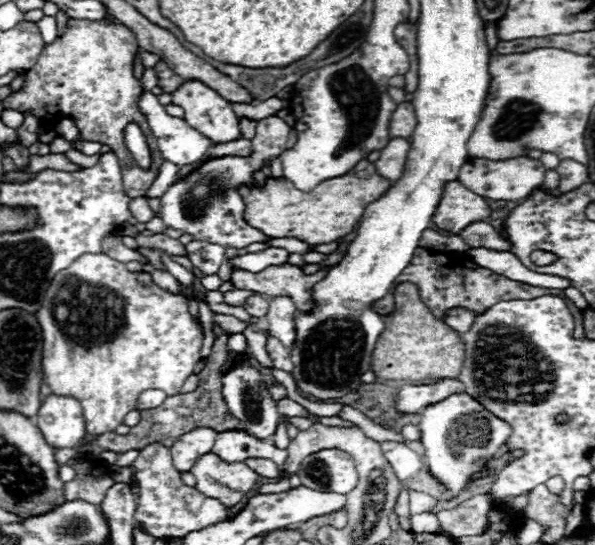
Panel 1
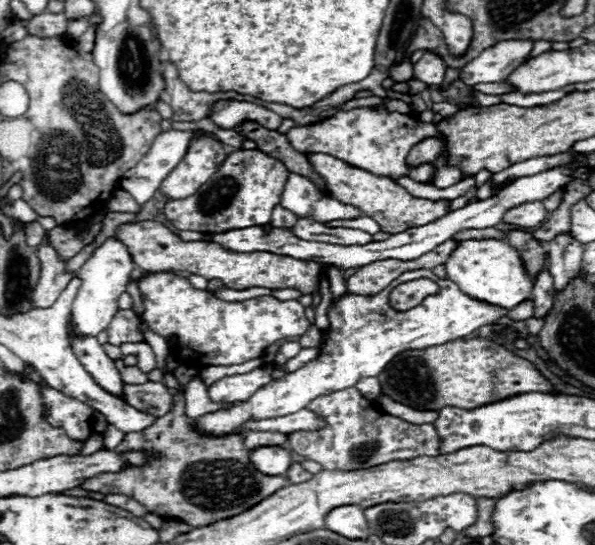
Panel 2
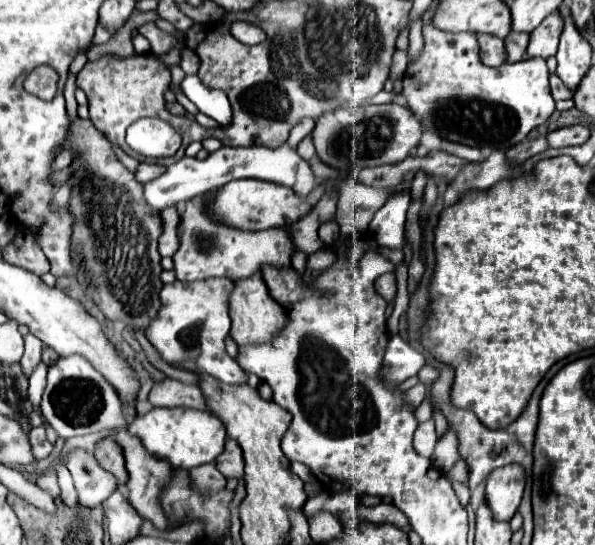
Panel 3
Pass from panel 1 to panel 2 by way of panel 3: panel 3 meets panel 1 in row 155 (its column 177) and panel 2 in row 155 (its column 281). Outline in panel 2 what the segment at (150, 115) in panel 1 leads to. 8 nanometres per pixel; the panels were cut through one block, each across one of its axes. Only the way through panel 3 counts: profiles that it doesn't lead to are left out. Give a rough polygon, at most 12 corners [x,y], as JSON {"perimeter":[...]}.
{"perimeter":[[168,130],[120,178],[120,188],[146,204],[180,164],[198,132]]}

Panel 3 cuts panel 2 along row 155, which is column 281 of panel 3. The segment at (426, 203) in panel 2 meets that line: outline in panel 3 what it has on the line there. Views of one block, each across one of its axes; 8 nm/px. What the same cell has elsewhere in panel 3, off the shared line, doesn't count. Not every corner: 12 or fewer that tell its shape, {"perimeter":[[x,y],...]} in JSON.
{"perimeter":[[262,274],[230,294],[236,344],[266,342],[286,324]]}

